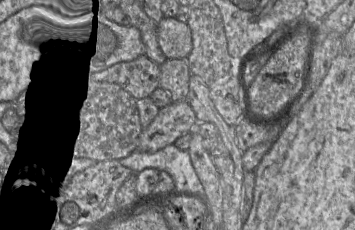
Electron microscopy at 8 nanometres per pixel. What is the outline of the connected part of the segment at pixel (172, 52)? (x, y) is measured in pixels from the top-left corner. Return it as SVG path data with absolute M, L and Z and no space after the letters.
M163 17L156 25L158 45L166 59L186 59L192 51L192 34L187 23Z

